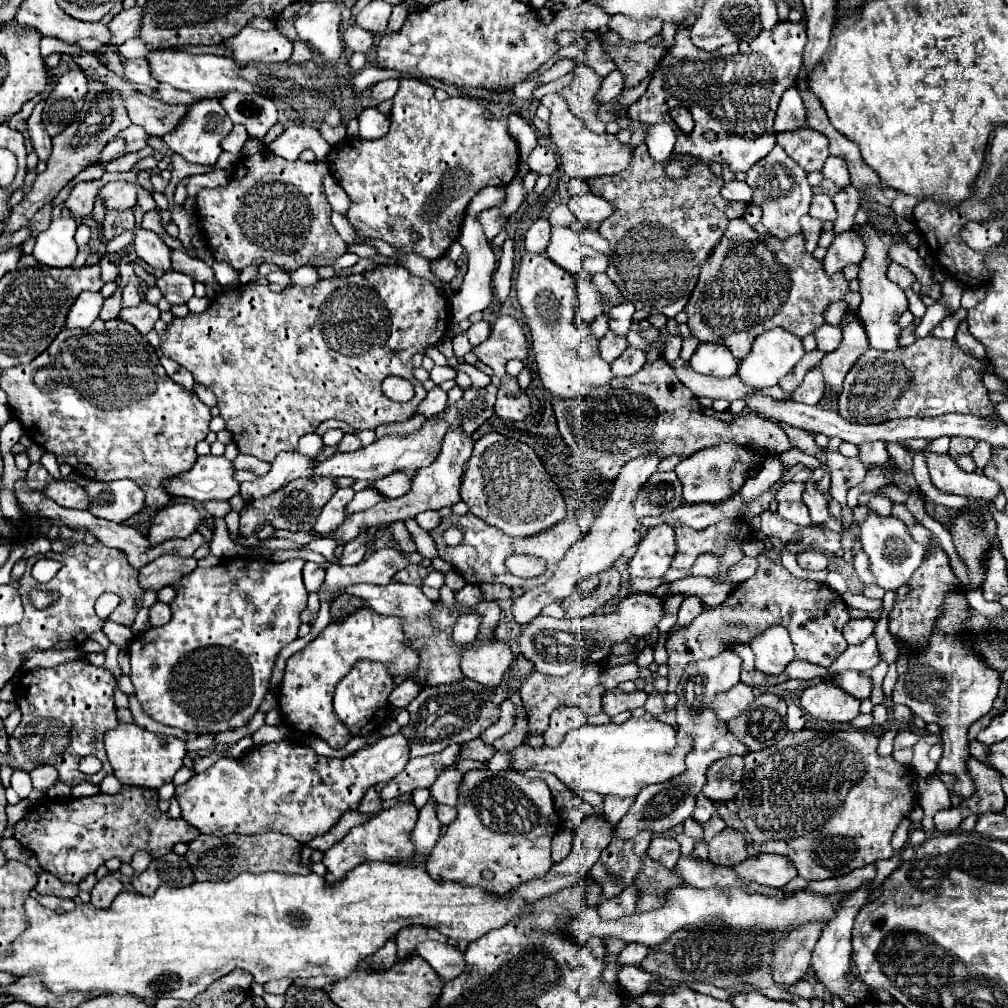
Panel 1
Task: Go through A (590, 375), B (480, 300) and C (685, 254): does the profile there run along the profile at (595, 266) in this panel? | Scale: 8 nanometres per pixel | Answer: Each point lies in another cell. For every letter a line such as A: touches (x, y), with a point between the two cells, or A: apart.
A: touches (558, 265)
B: apart
C: touches (607, 263)

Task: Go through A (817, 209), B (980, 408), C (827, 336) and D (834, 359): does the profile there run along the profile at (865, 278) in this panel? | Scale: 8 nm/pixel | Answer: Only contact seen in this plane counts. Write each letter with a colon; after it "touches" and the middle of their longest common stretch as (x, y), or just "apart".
A: apart
B: touches (884, 349)
C: apart
D: touches (864, 329)

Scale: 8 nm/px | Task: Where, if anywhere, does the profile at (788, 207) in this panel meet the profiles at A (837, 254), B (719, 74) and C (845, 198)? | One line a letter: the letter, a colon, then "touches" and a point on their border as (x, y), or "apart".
A: apart
B: touches (760, 159)
C: apart

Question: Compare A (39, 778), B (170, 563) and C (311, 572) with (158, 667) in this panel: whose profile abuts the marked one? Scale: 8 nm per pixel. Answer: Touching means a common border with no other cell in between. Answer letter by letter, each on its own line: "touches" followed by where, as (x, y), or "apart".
A: apart
B: touches (184, 575)
C: touches (302, 578)

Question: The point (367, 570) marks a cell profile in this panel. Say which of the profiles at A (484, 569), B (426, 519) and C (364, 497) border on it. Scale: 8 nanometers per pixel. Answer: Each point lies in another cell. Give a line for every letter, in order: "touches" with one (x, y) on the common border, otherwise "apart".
A: apart
B: apart
C: apart

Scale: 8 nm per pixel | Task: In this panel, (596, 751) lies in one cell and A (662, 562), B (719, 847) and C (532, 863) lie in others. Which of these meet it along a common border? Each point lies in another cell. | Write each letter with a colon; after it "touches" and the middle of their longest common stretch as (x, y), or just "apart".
A: apart
B: apart
C: touches (504, 769)

